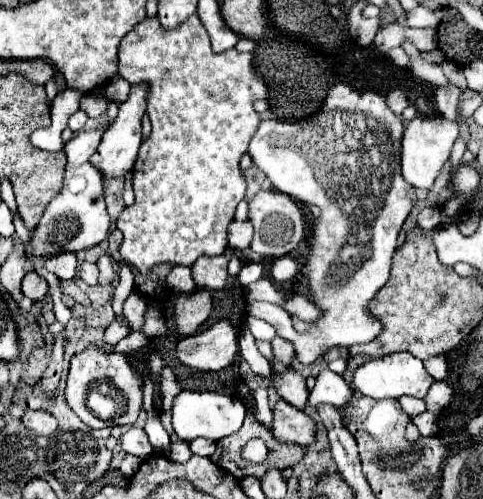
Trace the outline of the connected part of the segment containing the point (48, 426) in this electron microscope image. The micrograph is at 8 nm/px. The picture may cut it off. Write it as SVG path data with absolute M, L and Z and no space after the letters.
M26 410L22 422L28 430L36 432L38 436L50 436L56 430L56 418L44 410Z

